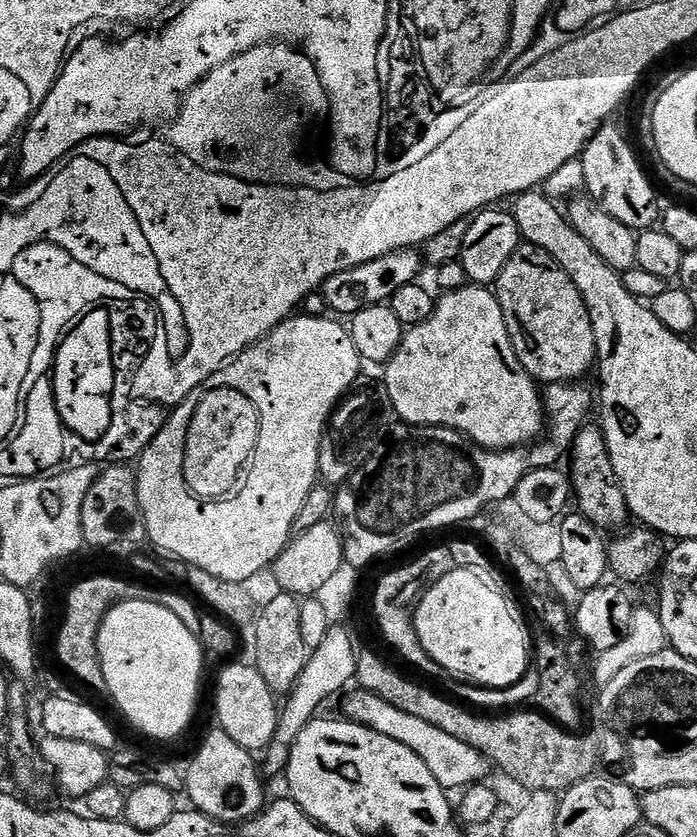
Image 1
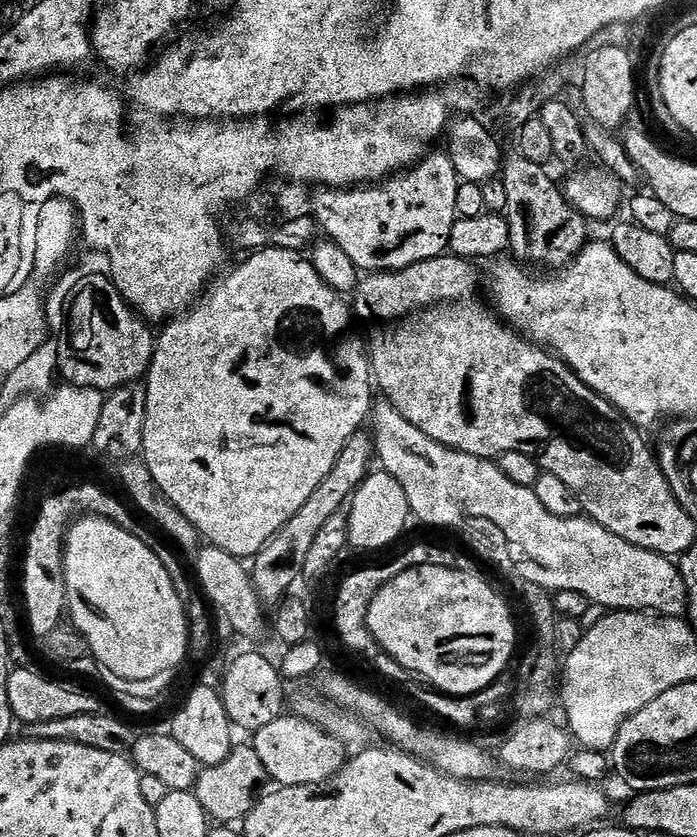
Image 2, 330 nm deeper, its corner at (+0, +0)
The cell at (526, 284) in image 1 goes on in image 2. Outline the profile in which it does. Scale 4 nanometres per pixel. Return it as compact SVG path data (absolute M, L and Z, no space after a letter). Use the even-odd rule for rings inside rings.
M513 154L509 160L507 157L502 164L502 179L506 186L506 198L508 199L504 212L508 222L508 246L511 255L524 262L537 260L538 263L545 264L548 267L545 269L548 270L559 270L568 267L575 260L576 255L583 250L584 245L589 243L590 224L584 219L583 214L565 198L561 185L552 181L548 170L545 165L530 162L519 154Z

